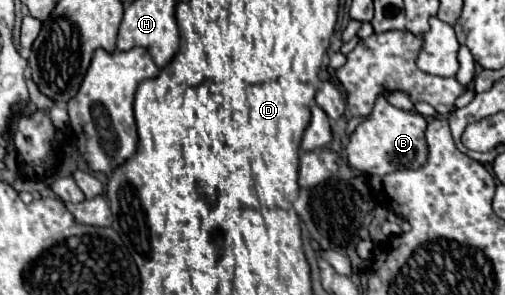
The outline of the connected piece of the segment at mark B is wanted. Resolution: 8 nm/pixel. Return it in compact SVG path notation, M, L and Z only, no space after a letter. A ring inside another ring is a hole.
M380 95L374 103L372 113L366 121L362 121L352 135L344 141L344 157L346 163L360 171L362 175L388 175L398 169L418 169L422 161L426 159L426 119L420 113L402 111L386 101L384 95Z

